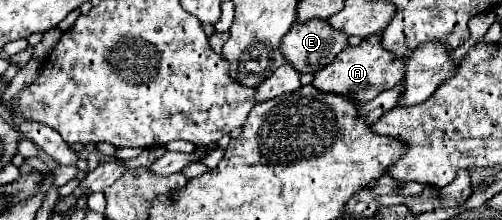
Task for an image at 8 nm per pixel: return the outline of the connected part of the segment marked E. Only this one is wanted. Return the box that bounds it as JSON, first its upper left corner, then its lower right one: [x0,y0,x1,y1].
[280,18,348,74]

